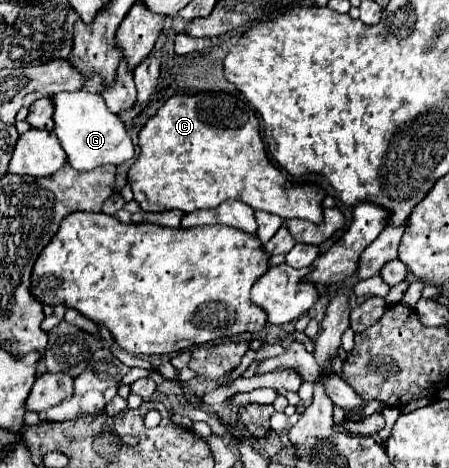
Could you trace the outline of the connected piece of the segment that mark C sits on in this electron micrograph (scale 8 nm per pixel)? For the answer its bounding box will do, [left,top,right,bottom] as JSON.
[128,95,324,223]

